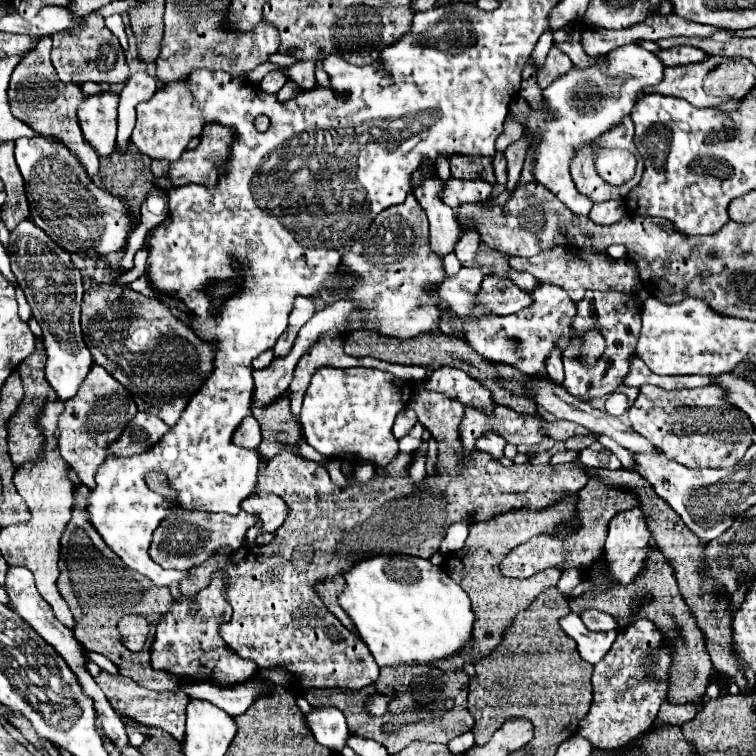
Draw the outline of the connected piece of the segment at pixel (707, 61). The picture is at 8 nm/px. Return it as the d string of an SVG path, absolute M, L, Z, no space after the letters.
M708 56L698 64L688 64L688 66L674 66L674 68L666 68L664 70L664 80L650 88L650 92L660 92L664 96L676 96L682 98L698 108L708 108L708 106L718 106L722 102L722 98L710 96L704 92L702 82L706 78L706 74L716 68L718 64L722 64L724 58L720 56Z

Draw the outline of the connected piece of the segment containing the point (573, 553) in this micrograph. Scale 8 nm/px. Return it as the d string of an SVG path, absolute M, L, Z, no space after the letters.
M594 476L578 492L580 528L576 528L576 532L572 532L572 534L566 534L562 540L556 534L542 534L542 536L528 540L526 544L520 544L500 562L500 566L502 566L500 572L504 576L510 576L510 578L530 578L532 574L546 570L546 568L552 568L552 566L562 568L562 570L566 570L566 568L588 570L602 556L608 522L616 514L630 510L634 506L640 506L640 498L630 488L624 488L624 486L618 486L618 484L606 484L598 476Z

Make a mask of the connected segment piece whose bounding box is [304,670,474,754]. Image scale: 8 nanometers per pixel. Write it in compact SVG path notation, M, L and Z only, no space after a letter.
M432 670L430 674L426 674L426 678L442 678L442 694L438 692L430 692L424 686L418 688L396 688L396 698L392 698L388 702L388 710L384 718L372 718L366 712L366 702L368 696L372 694L372 688L364 688L364 690L320 690L320 688L310 688L304 692L304 698L308 700L308 704L312 706L336 706L338 710L344 712L346 722L348 722L348 730L350 734L362 736L362 738L372 738L376 742L380 742L390 754L400 752L402 748L406 748L404 744L410 744L414 740L422 740L422 742L436 742L436 744L448 744L448 740L452 740L456 736L461 735L467 730L472 730L474 720L466 710L466 692L468 692L468 676L464 670L456 670L456 672L444 672L444 670Z

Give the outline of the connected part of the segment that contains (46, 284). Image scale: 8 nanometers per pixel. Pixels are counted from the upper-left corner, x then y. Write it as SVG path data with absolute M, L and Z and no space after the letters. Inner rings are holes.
M24 220L18 224L18 228L14 228L10 232L6 252L10 256L12 272L20 284L20 288L24 288L28 304L32 306L32 314L44 330L42 342L44 342L46 356L48 356L46 380L54 388L58 398L62 402L66 402L72 396L76 396L80 384L84 382L84 378L88 376L88 372L94 364L92 354L90 354L88 346L84 344L82 330L80 330L80 308L82 308L84 288L82 288L80 274L72 274L72 276L66 274L66 272L70 272L70 262L64 262L62 256L66 256L68 252L64 252L60 248L44 250L40 246L56 246L56 244L52 244L52 240L36 224L32 224L30 220ZM74 276L76 276L76 284L68 282ZM54 282L58 282L58 284L66 282L66 284L58 286Z

